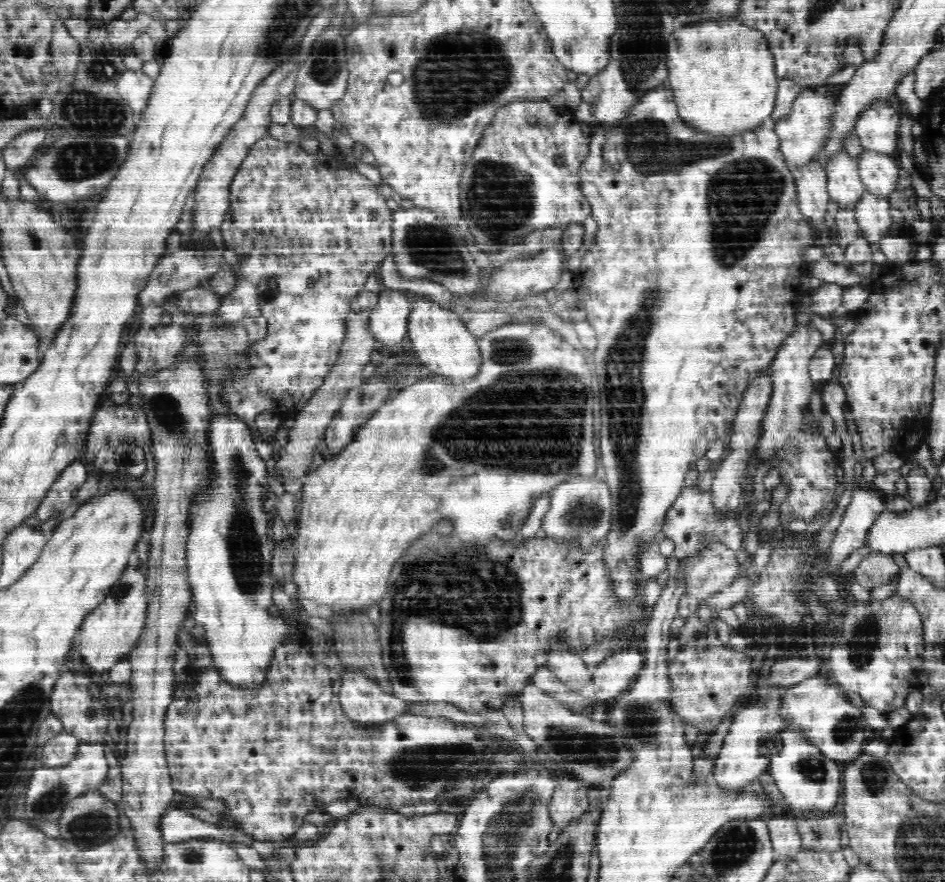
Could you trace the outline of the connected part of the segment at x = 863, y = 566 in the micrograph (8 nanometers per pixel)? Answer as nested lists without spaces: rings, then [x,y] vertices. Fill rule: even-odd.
[[[871,551],[853,570],[856,582],[864,589],[872,591],[890,584],[899,574],[899,566],[891,554]]]

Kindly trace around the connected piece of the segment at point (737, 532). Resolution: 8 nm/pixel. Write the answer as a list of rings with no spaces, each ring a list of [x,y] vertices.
[[[685,487],[678,498],[674,500],[668,510],[664,526],[662,526],[661,537],[666,537],[674,542],[673,554],[680,560],[688,559],[692,554],[704,550],[714,543],[722,543],[734,553],[744,552],[745,538],[742,528],[736,520],[736,513],[721,518],[714,507],[714,499],[711,498],[710,491],[700,490],[698,487]]]

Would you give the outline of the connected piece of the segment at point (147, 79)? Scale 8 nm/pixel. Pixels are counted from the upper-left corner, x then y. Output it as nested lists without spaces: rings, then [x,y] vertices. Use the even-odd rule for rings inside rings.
[[[125,69],[117,80],[117,91],[134,114],[142,114],[154,88],[154,78],[143,70]]]

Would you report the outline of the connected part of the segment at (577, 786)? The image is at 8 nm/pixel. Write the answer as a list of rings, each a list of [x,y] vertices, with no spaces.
[[[560,778],[548,804],[554,827],[566,830],[574,819],[580,819],[588,810],[589,786],[578,778]]]

